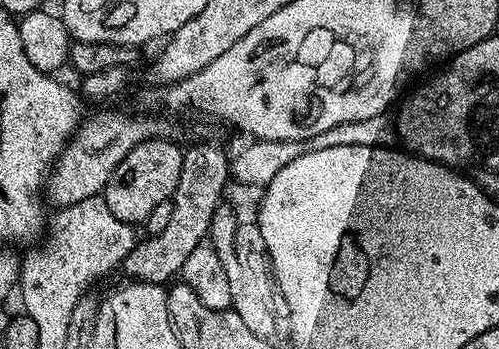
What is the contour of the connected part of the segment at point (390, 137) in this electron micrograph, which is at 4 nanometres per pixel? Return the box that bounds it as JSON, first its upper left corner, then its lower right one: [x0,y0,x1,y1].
[229,115,397,189]

